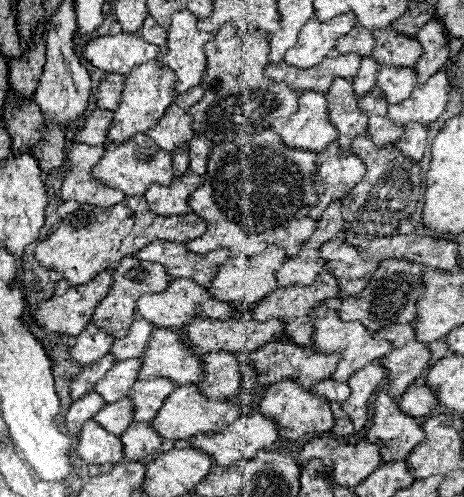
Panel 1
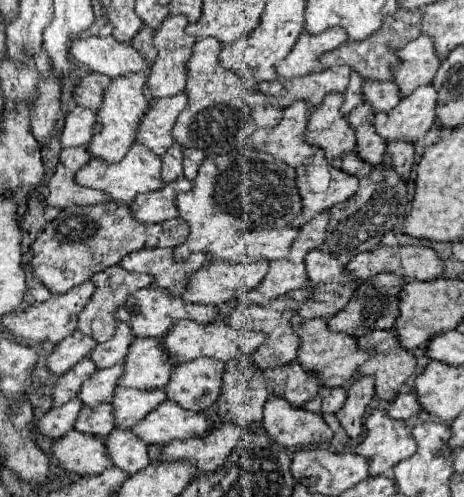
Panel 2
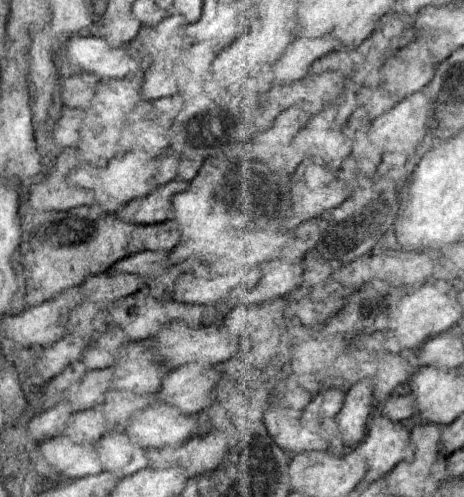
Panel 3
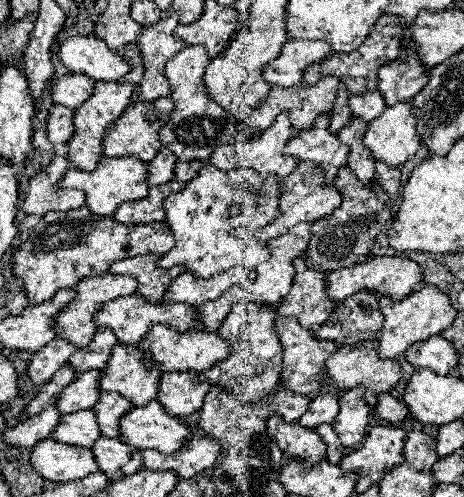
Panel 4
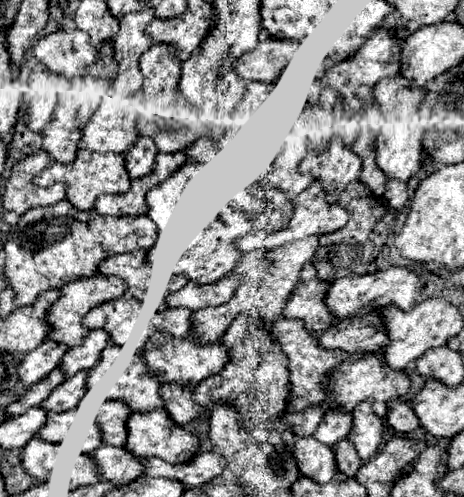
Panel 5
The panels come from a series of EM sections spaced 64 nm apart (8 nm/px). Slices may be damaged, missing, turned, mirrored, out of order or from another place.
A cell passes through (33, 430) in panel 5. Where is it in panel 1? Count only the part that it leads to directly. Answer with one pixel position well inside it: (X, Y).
(84, 409)

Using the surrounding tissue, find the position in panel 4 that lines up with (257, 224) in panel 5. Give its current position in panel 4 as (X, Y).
(237, 215)

